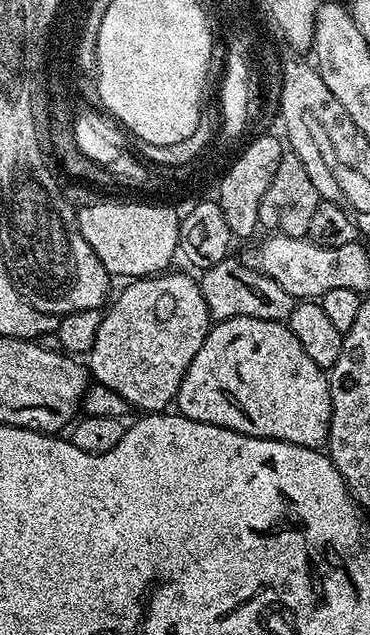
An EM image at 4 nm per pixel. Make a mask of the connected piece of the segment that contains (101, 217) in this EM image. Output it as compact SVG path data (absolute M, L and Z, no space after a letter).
M147 201L141 203L89 203L77 211L79 233L83 233L83 241L95 249L95 257L109 270L110 276L129 275L125 277L152 277L164 272L165 267L176 256L181 241L181 221L176 210L163 205L151 205Z

